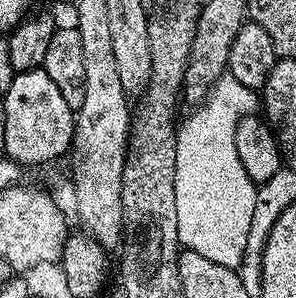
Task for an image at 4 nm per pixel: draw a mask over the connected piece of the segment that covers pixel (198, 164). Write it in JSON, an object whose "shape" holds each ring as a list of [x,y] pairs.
{"shape":[[[222,76],[194,110],[177,132],[175,216],[179,216],[179,240],[184,249],[237,270],[247,248],[247,232],[251,232],[257,186],[239,161],[235,132],[241,118],[258,113],[259,94],[239,80]]]}

